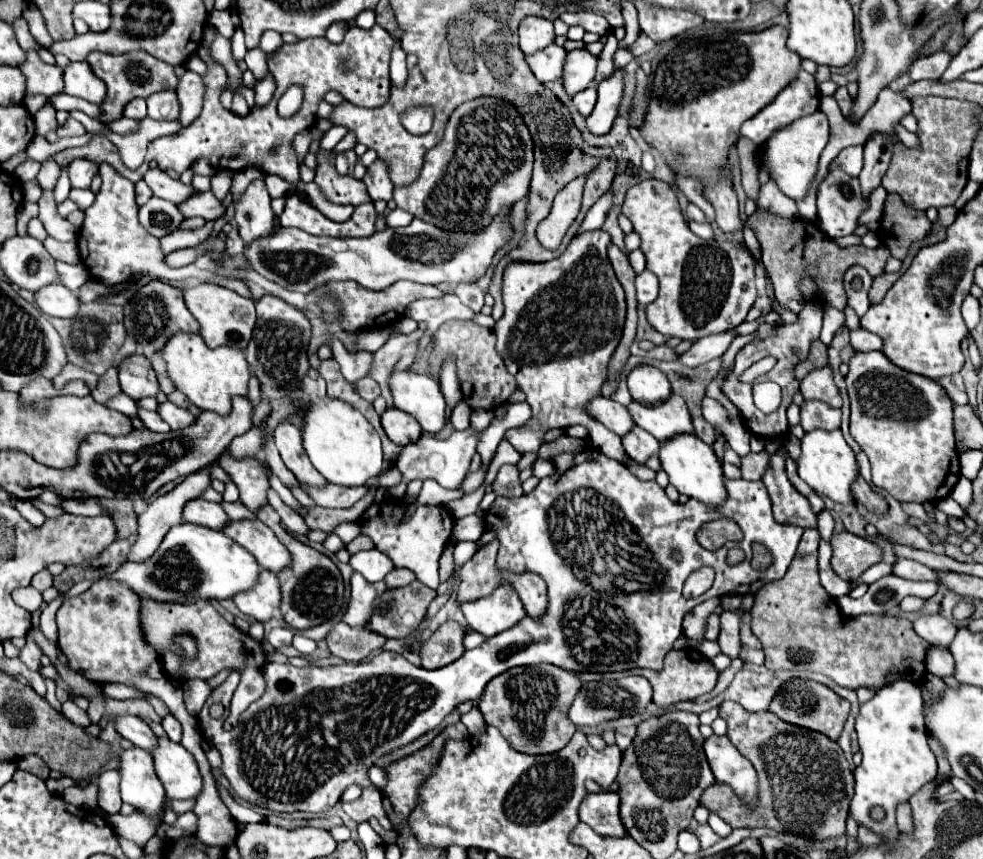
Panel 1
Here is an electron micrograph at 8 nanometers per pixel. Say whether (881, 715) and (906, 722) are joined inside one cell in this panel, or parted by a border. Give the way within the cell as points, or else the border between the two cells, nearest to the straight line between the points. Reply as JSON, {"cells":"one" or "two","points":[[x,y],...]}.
{"cells":"one","points":[[894,719]]}

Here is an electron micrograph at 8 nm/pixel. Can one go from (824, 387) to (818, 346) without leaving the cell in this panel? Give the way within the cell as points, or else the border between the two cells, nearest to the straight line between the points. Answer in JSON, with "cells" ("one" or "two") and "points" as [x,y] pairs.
{"cells":"two","points":[[801,381],[803,380],[803,378],[805,378],[805,376],[807,376],[807,374],[813,373],[813,370],[825,368],[825,366],[828,365]]}

